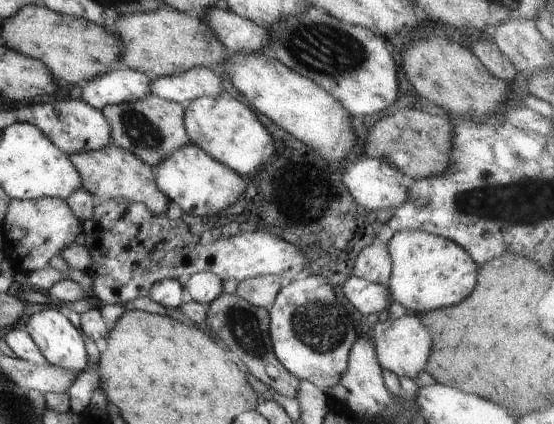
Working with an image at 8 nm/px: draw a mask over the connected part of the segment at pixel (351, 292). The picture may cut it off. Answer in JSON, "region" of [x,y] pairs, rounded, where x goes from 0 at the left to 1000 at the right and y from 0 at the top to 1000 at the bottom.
{"region":[[[630,653],[619,672],[617,691],[653,750],[670,738],[691,738],[704,724],[702,675],[690,675],[648,653]]]}

